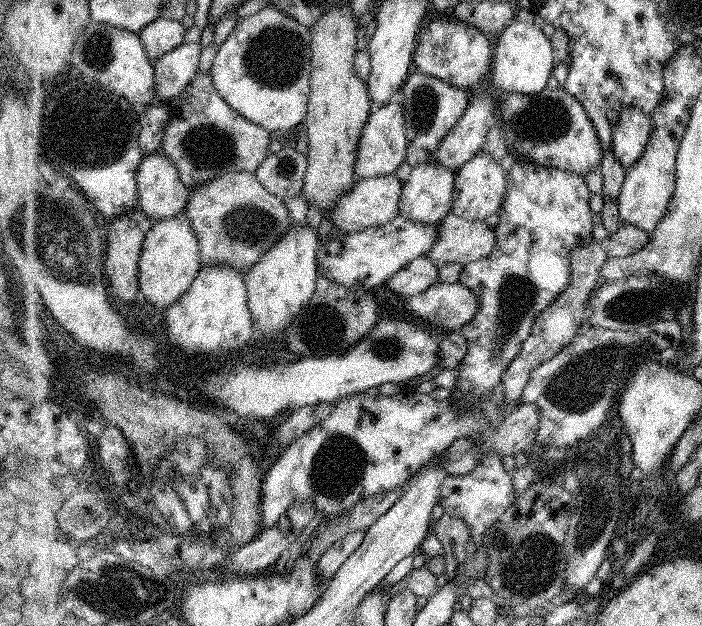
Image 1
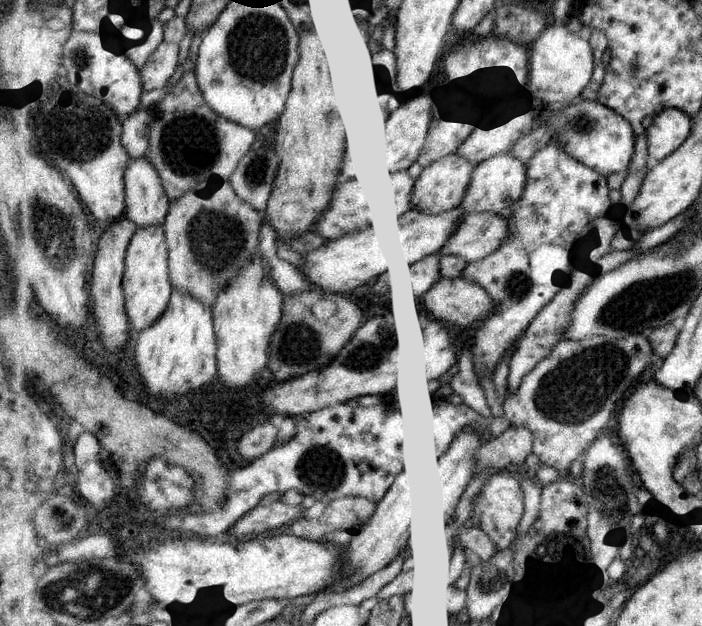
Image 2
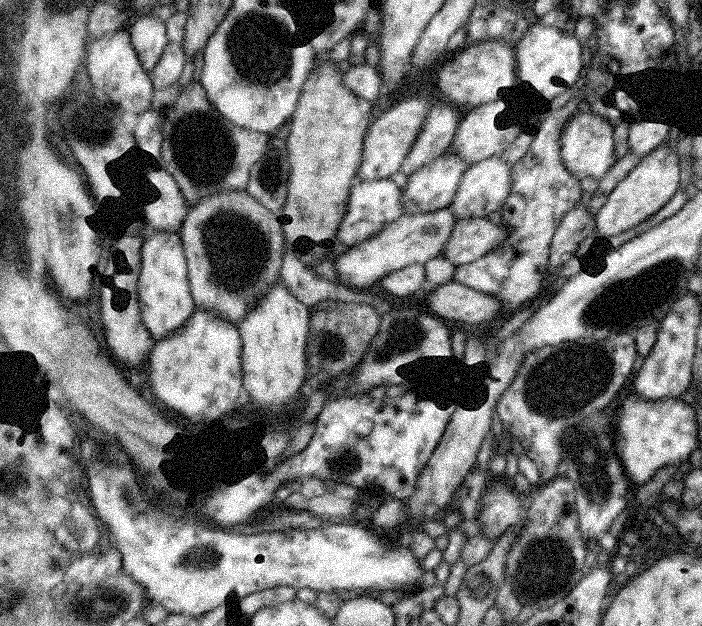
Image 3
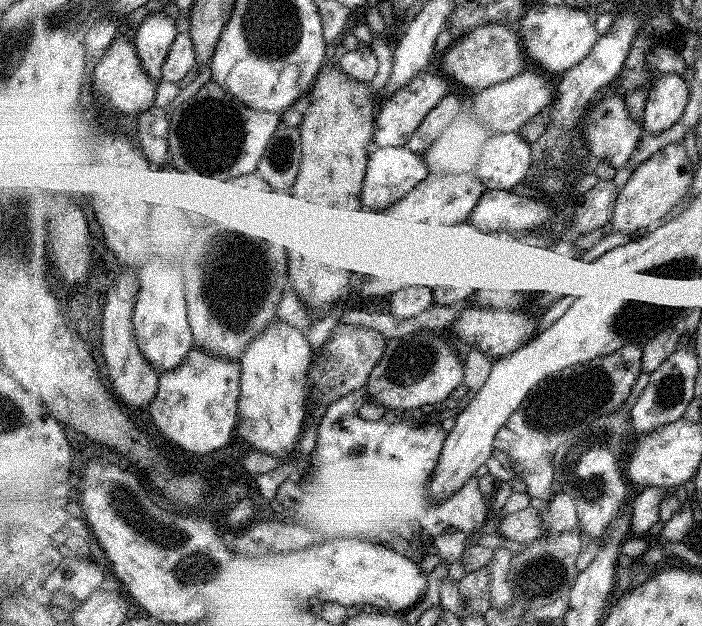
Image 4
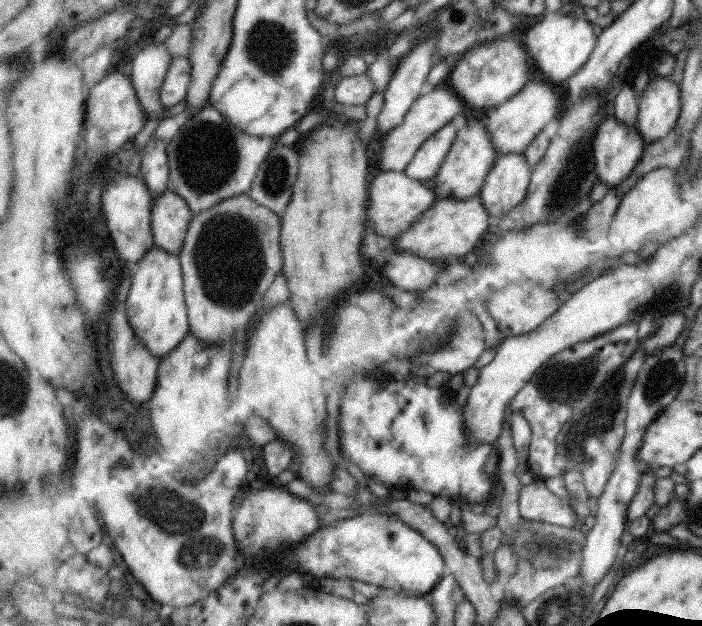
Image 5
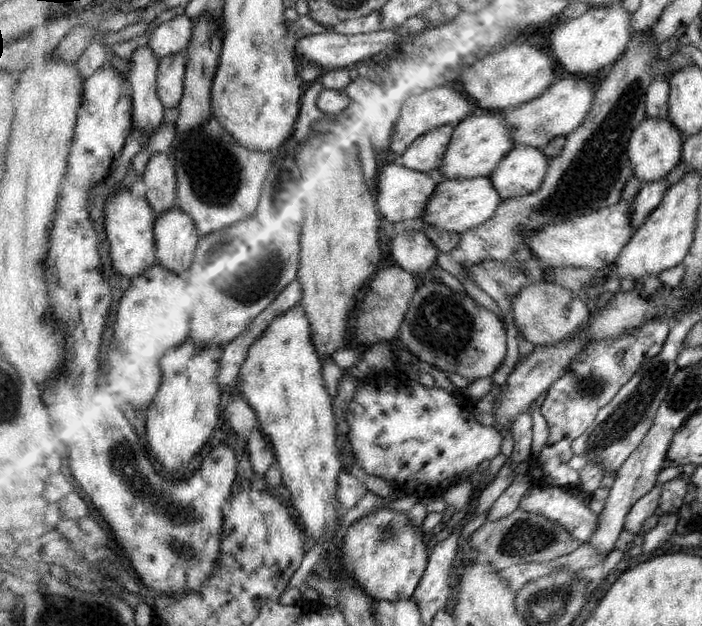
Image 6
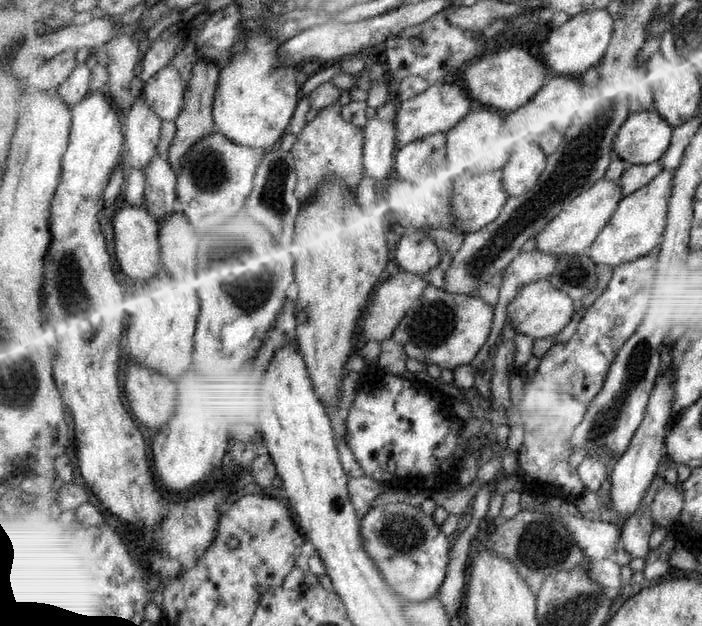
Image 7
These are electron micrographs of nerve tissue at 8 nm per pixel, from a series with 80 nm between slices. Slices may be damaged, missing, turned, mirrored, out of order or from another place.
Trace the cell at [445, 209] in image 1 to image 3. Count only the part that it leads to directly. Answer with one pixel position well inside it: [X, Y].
[436, 187]

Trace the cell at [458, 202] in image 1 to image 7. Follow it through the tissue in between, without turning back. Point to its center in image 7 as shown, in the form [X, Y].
[528, 166]

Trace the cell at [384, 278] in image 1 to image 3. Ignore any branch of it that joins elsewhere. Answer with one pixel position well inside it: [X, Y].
[411, 240]

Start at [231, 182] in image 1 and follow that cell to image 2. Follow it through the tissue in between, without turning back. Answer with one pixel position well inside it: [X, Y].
[210, 237]

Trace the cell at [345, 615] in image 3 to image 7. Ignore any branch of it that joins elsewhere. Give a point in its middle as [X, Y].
[429, 619]

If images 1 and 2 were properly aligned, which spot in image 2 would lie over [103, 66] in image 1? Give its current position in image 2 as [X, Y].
[87, 69]

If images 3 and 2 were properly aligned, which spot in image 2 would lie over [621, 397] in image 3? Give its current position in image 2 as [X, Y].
[638, 396]

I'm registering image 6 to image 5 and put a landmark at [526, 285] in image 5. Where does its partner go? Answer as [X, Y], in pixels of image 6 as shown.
[539, 288]

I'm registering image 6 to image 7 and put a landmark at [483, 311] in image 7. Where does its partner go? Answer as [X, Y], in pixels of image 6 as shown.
[501, 316]

